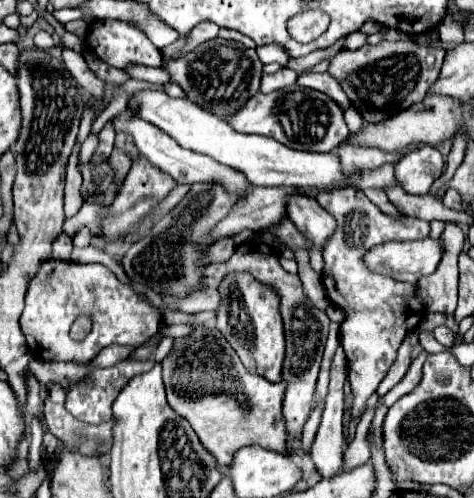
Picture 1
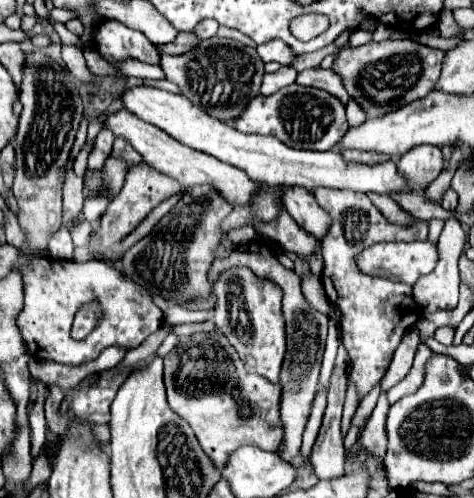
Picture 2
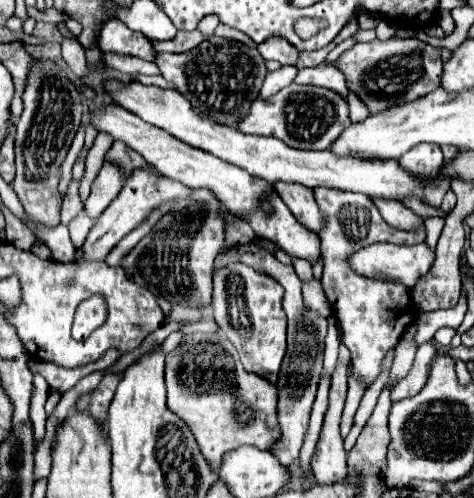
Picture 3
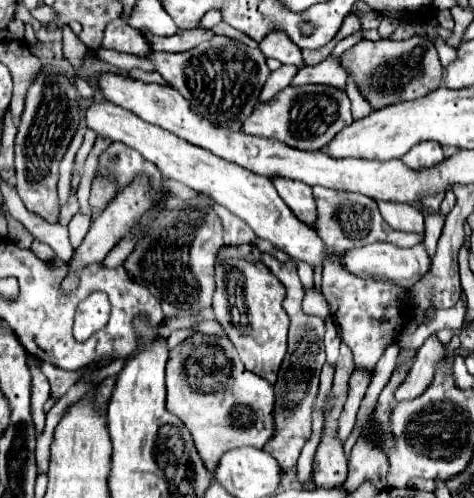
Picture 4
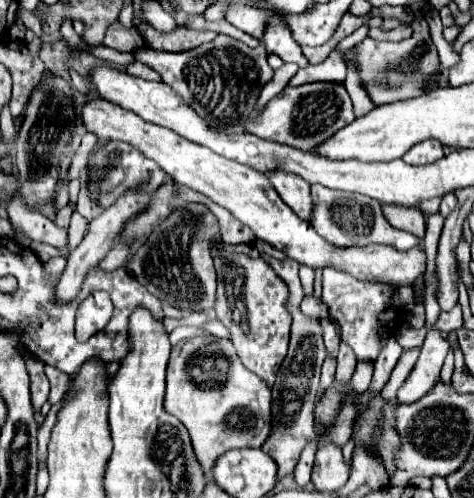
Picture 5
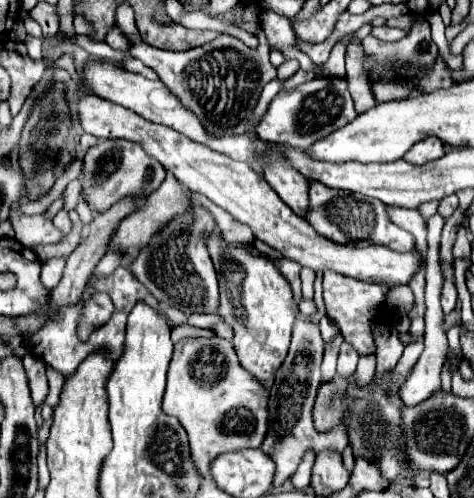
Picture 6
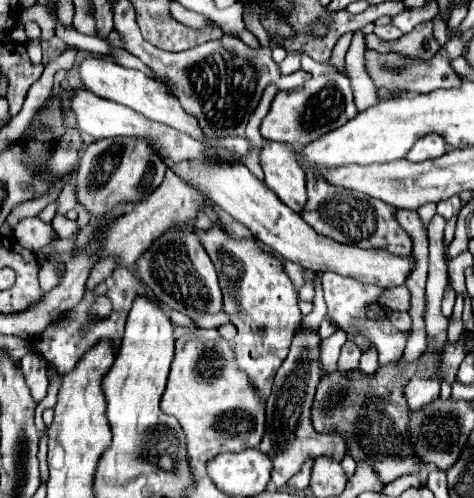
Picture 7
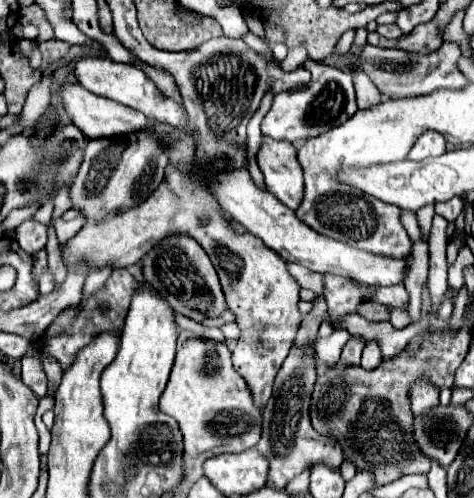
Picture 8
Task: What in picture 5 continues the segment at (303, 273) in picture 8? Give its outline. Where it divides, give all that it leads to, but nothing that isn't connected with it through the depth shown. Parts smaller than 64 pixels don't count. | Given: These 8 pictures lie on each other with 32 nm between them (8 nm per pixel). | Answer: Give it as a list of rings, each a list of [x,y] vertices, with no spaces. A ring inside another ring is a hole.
[[[262,256],[266,262],[272,264],[272,268],[278,272],[278,276],[282,280],[286,280],[288,288],[290,288],[290,300],[288,300],[288,308],[292,312],[292,332],[290,332],[290,350],[280,366],[280,372],[276,376],[276,382],[272,386],[272,430],[268,440],[264,442],[262,450],[266,454],[270,454],[276,464],[278,464],[278,482],[292,474],[302,450],[316,440],[318,448],[322,444],[336,444],[340,448],[344,448],[344,444],[350,440],[350,432],[352,432],[352,416],[356,416],[356,398],[352,398],[338,420],[338,426],[334,426],[330,432],[324,434],[316,434],[314,430],[314,422],[312,422],[312,410],[314,410],[314,400],[318,396],[318,382],[320,382],[320,366],[324,362],[326,356],[326,348],[322,342],[322,328],[320,322],[316,318],[308,318],[300,312],[300,302],[302,302],[302,286],[300,286],[300,278],[298,278],[298,268],[300,264],[296,264],[294,260],[286,258],[286,260],[276,260],[272,256]]]

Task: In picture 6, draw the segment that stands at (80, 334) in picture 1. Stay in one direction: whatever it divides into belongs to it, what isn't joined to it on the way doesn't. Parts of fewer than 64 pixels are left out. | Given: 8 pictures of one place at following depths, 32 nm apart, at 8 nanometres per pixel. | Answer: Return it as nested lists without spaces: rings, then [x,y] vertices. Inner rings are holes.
[[[94,294],[92,300],[86,302],[80,322],[80,338],[86,338],[94,326],[104,324],[112,314],[112,300],[108,294]]]

